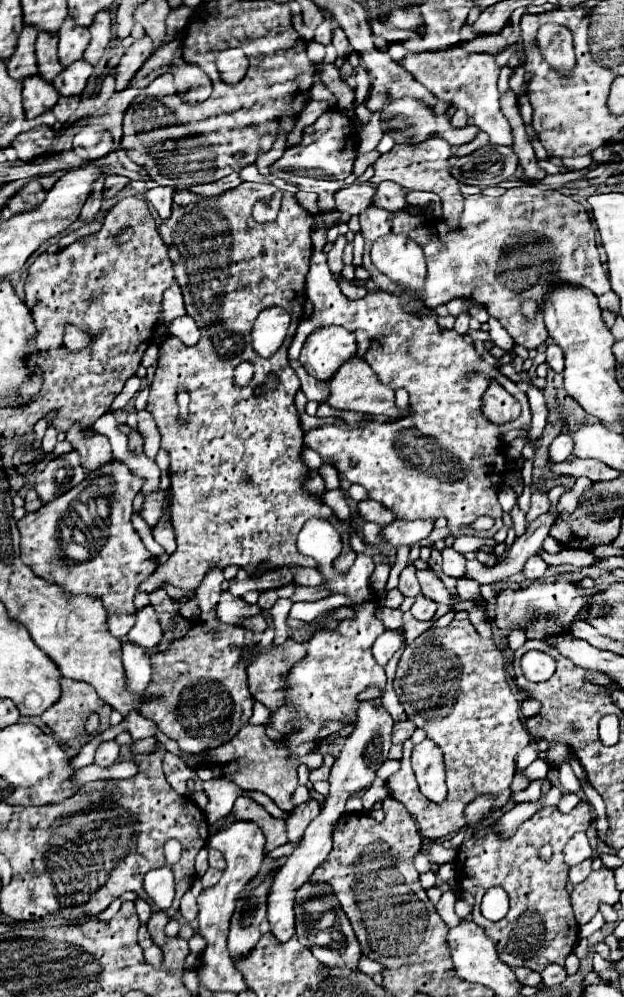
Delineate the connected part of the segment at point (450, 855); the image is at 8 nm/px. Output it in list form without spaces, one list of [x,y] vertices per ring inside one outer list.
[[[433,841],[428,845],[428,857],[431,863],[447,864],[447,862],[455,862],[457,850],[447,850],[441,846],[441,842]]]

